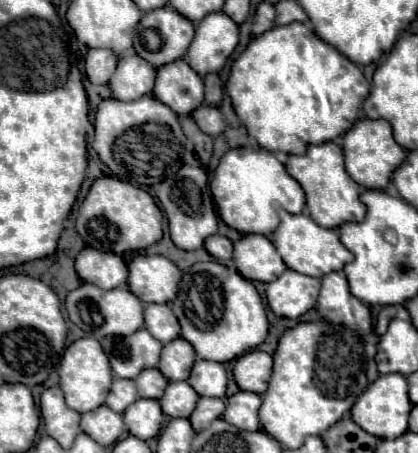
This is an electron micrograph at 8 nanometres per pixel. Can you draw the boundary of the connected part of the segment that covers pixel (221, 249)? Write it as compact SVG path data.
M210 235L206 239L204 247L216 259L222 259L222 261L232 259L232 241L228 237L224 237L224 235Z

